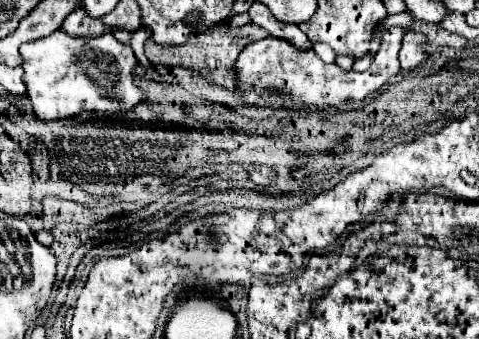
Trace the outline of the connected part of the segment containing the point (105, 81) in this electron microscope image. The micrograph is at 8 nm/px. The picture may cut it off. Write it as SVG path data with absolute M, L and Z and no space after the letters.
M57 29L55 33L35 39L31 43L21 45L21 57L23 57L23 81L27 85L27 95L33 103L33 113L37 119L51 121L51 119L69 119L79 117L81 113L105 113L119 117L127 111L131 111L139 103L147 103L147 95L133 83L133 71L139 65L133 49L117 41L111 33L105 33L101 37L81 39L71 37L65 31Z

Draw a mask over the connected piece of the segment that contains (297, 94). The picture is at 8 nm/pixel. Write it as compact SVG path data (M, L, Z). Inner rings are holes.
M391 26L383 29L381 47L375 55L373 65L363 71L343 71L337 65L327 65L313 51L297 51L291 43L265 37L261 41L249 43L233 63L235 71L235 89L241 93L241 101L247 107L273 107L273 109L291 109L291 111L325 111L325 109L343 109L349 101L363 101L369 95L383 89L383 85L397 79L399 65L399 47L403 38L403 27ZM287 95L291 103L267 103L269 97Z

